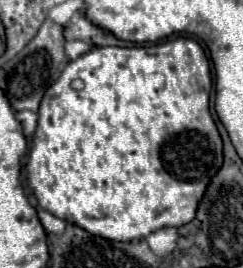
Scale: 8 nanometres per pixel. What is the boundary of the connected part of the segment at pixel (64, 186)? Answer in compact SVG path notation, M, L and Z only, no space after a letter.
M175 37L175 39L163 41L163 43L155 43L155 45L95 47L91 51L87 51L85 55L77 57L75 61L69 61L69 65L63 69L61 77L45 91L45 97L41 99L37 131L33 135L33 147L29 151L29 161L25 165L27 183L33 191L33 195L37 197L39 207L53 213L55 217L59 217L63 221L79 225L85 231L105 237L105 239L111 239L111 241L143 239L157 229L181 227L181 225L193 221L199 199L203 197L203 191L205 191L209 179L213 177L213 173L217 173L217 169L223 163L221 137L219 137L215 121L209 113L209 91L211 91L209 61L207 61L201 45L189 37Z

